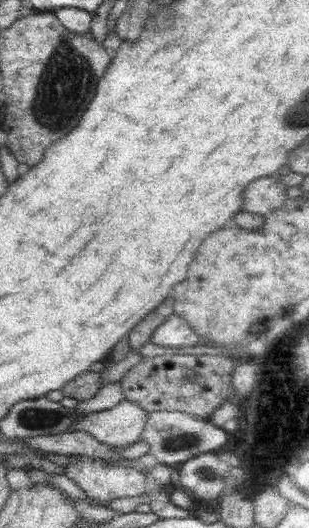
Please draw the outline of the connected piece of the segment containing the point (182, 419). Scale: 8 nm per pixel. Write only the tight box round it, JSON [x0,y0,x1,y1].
[138,410,229,465]

